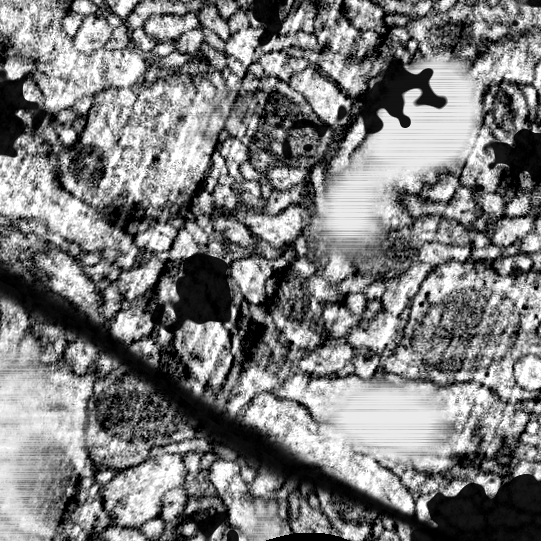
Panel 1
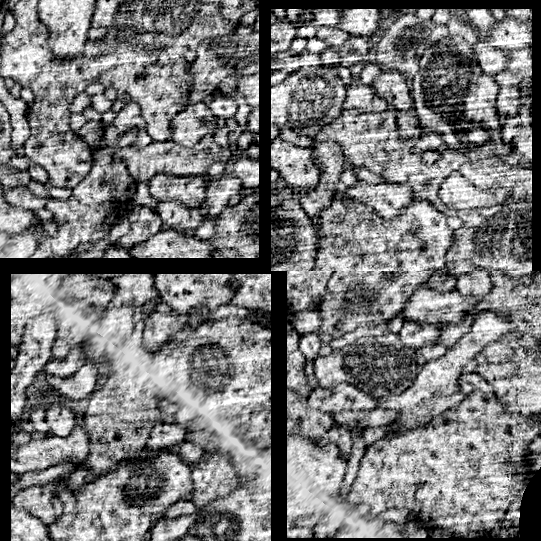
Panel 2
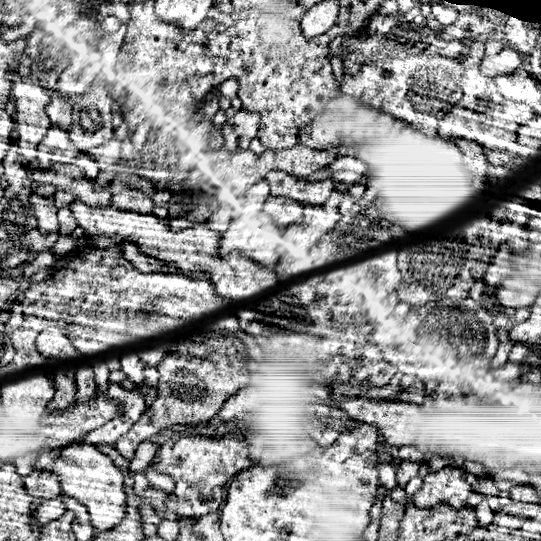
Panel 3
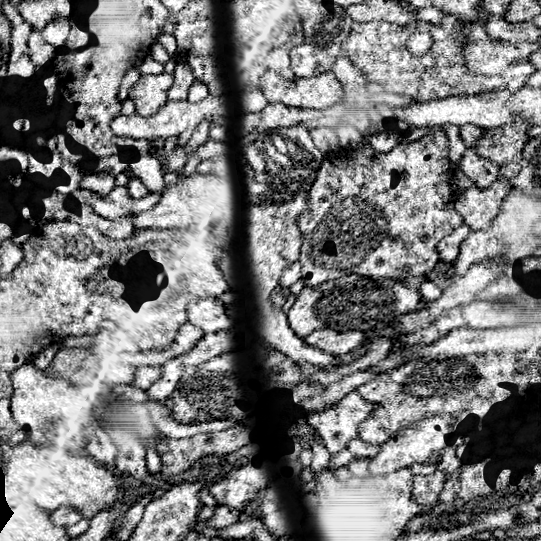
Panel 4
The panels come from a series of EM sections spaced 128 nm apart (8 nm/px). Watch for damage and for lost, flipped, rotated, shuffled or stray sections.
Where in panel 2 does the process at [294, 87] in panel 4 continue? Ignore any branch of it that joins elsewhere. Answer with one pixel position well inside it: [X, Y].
[294, 165]

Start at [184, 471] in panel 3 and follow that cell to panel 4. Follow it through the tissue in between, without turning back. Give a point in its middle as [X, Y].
[251, 476]

